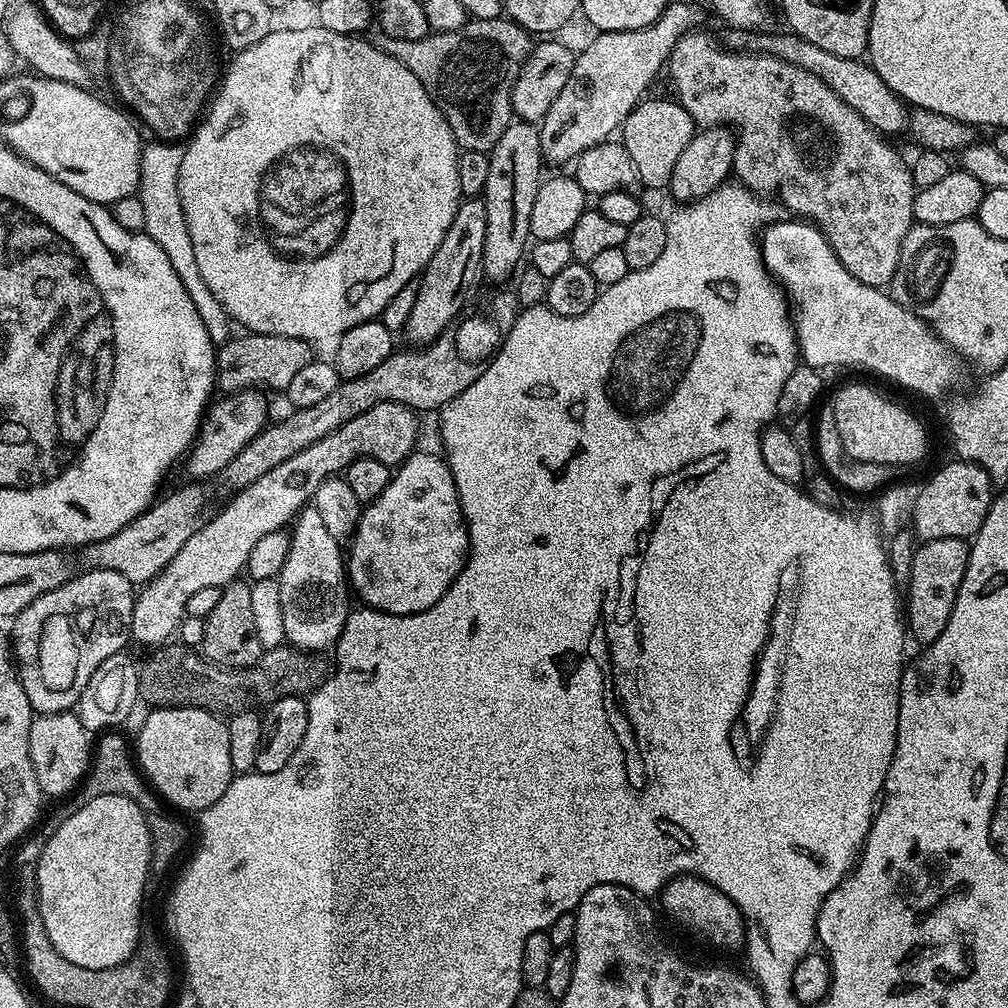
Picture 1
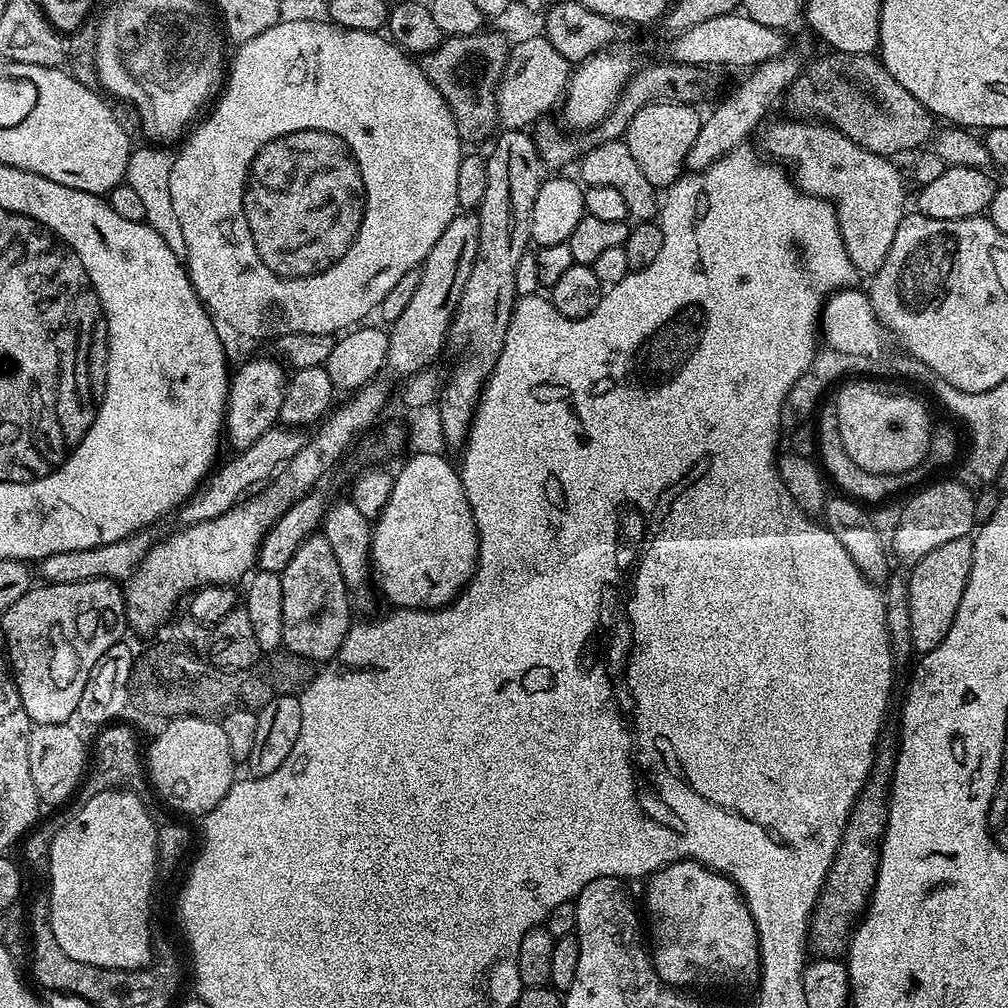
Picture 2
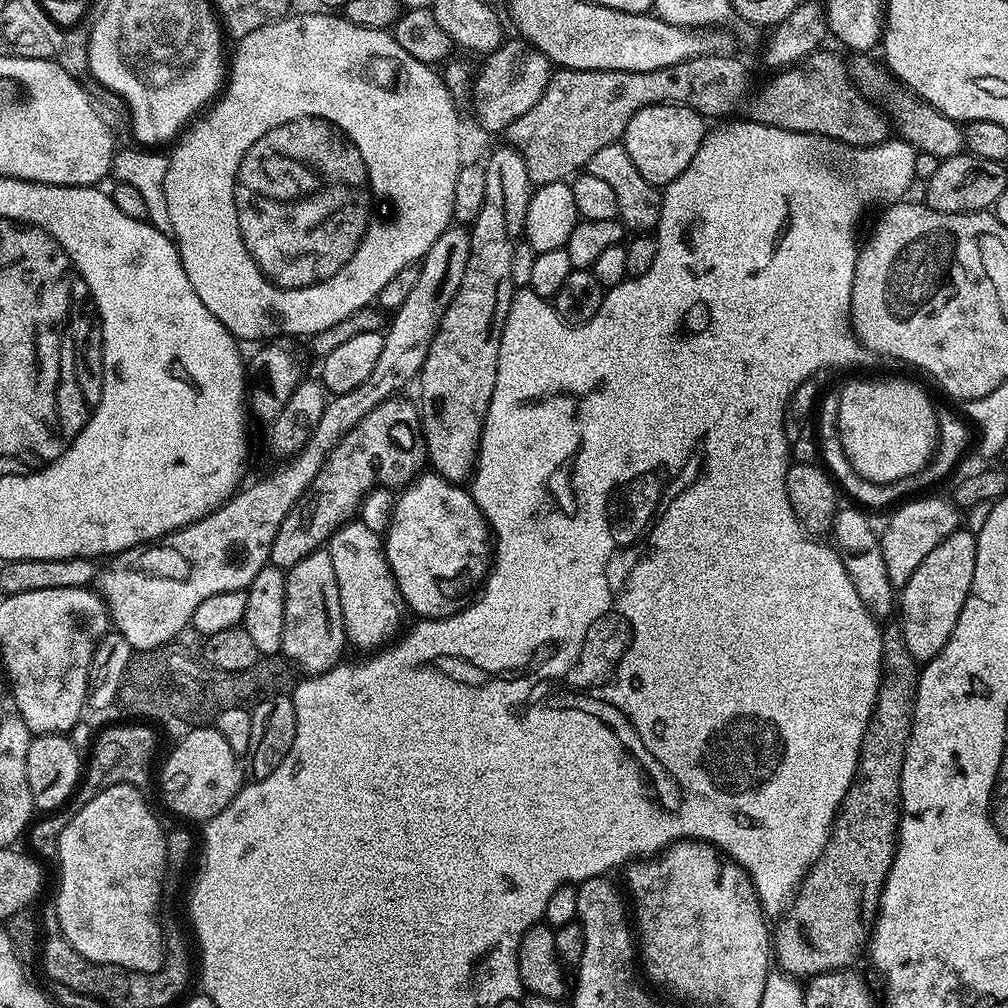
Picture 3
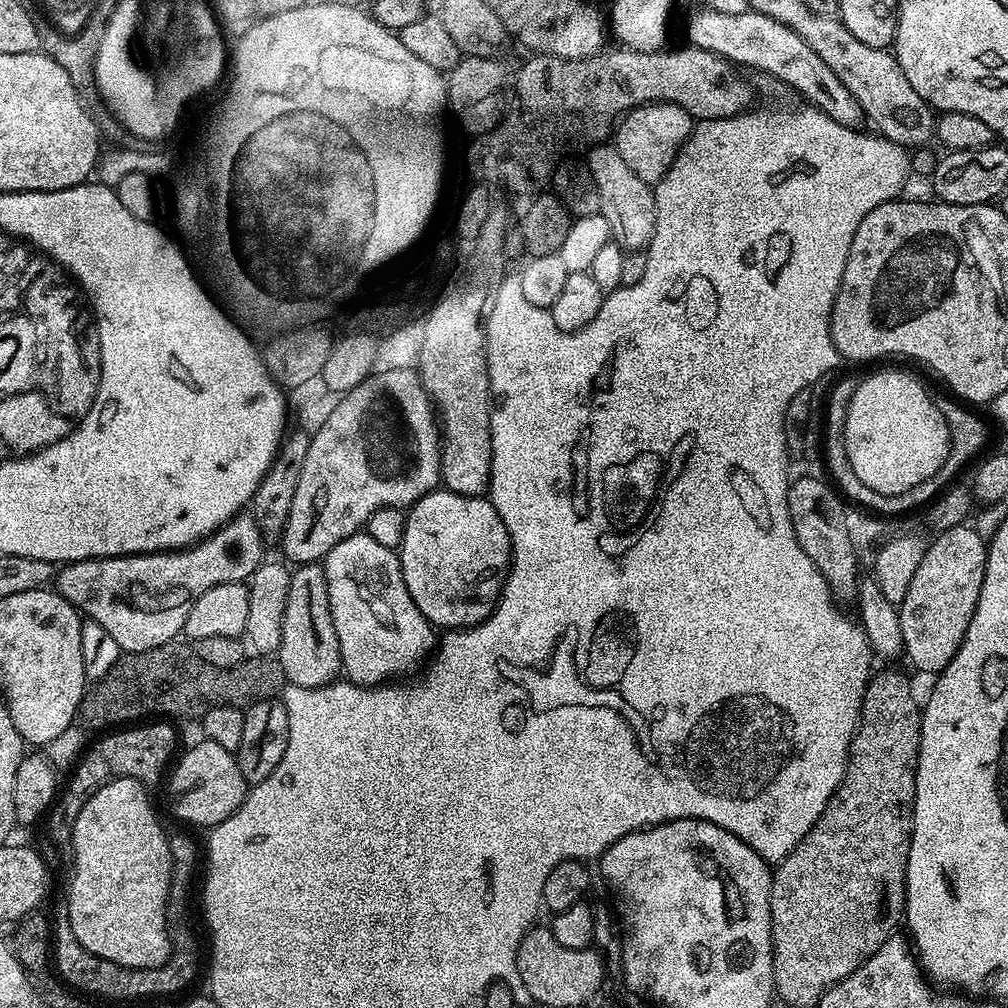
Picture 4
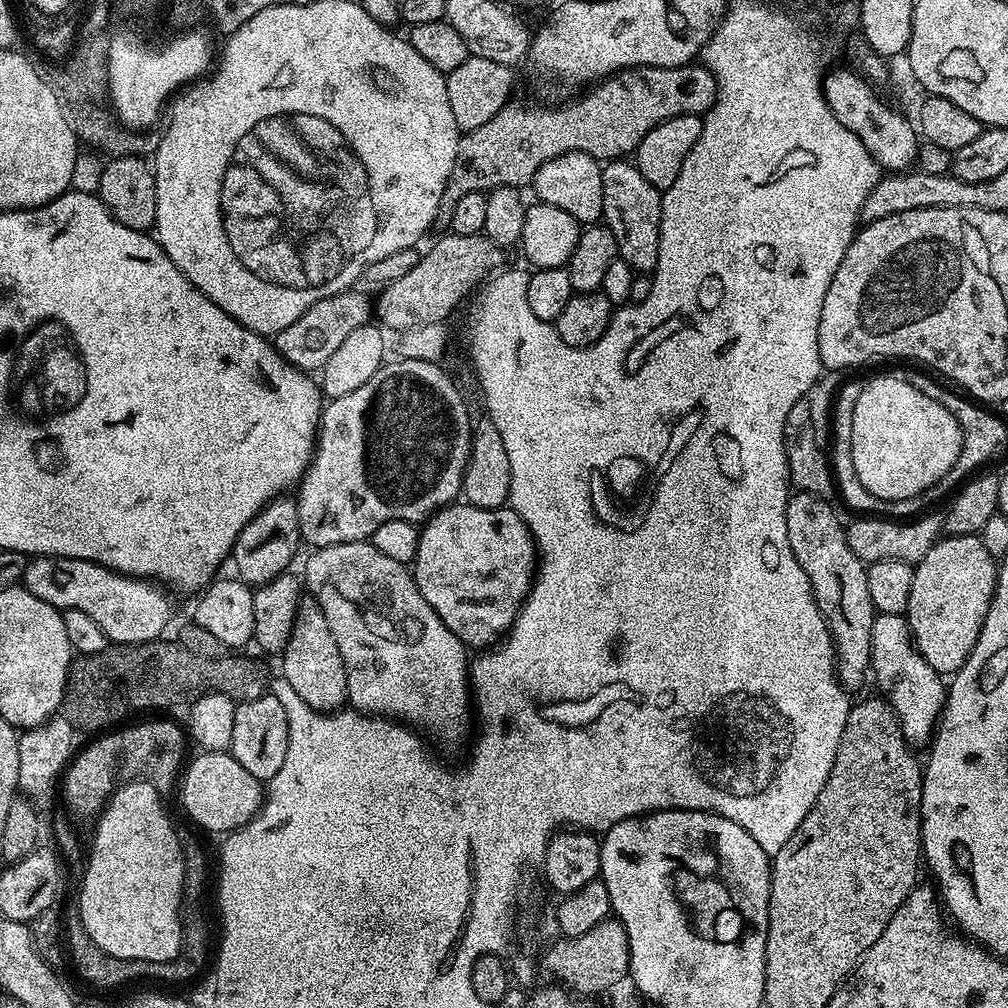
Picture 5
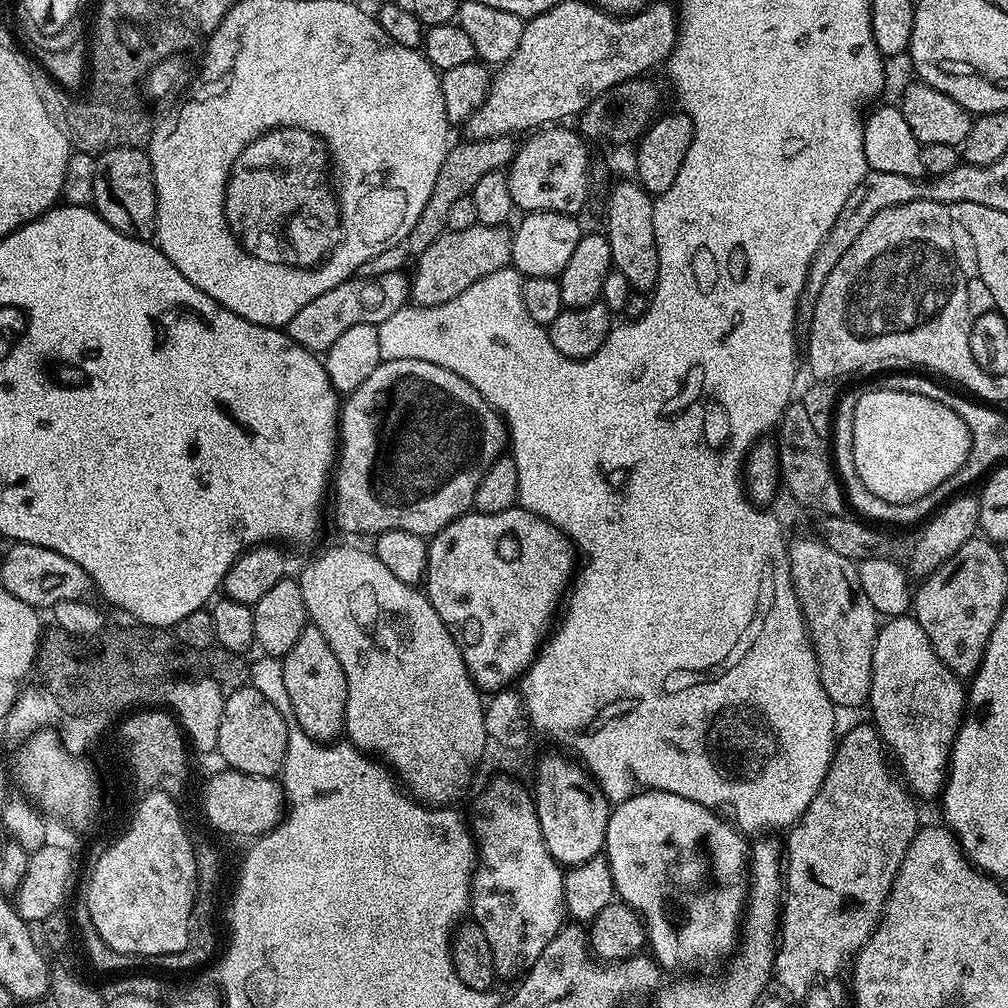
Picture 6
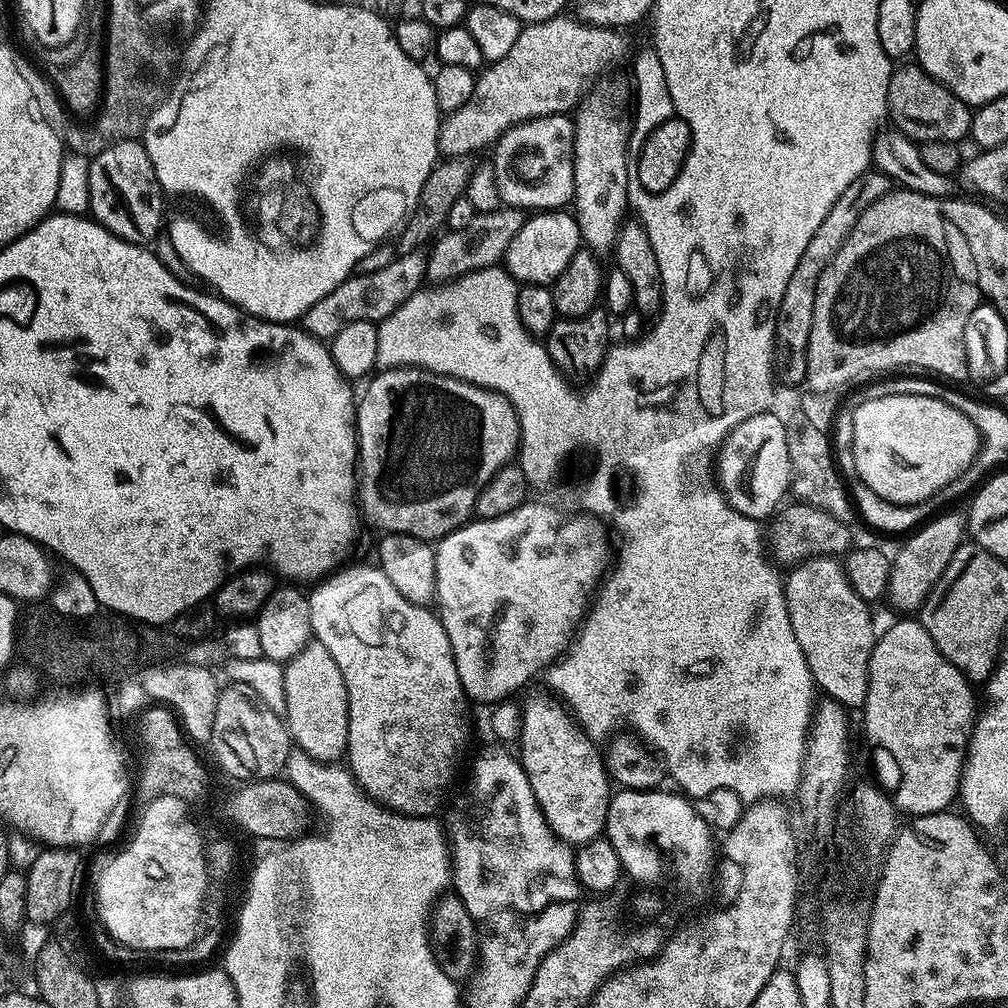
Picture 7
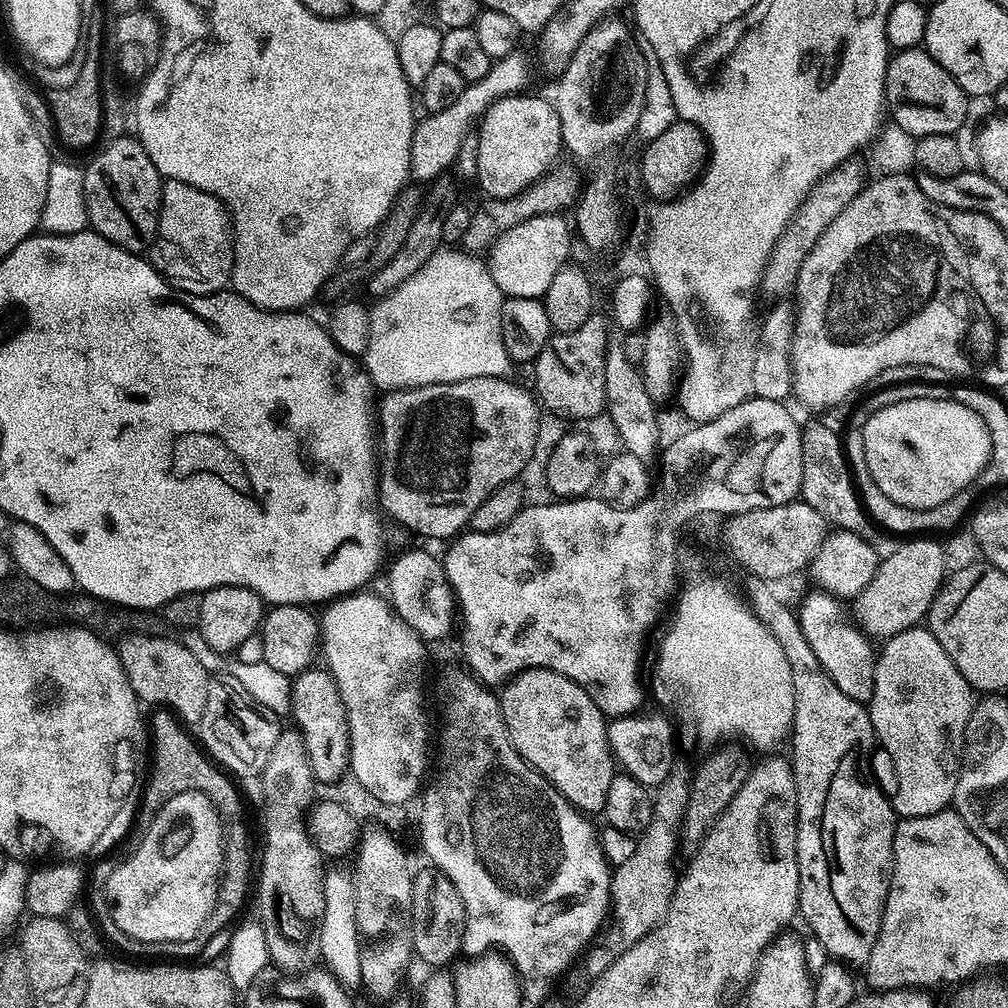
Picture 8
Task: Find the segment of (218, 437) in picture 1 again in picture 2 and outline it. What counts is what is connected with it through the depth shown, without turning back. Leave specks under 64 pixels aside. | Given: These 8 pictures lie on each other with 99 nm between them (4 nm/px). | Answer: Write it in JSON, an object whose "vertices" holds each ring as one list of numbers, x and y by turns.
{"vertices":[[258,356,231,373,223,435,227,443,229,440,233,444,233,449,243,450,254,446,254,442,258,442,266,430,277,427,284,397,286,368,279,359,269,356]]}

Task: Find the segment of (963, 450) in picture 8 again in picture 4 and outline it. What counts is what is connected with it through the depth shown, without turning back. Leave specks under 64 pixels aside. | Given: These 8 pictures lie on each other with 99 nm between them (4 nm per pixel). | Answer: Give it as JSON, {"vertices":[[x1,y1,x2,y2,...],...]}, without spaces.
{"vertices":[[876,372,857,383,846,410,844,441,854,474,858,474,870,490,883,496,902,496,918,486,918,482,926,482,926,478,944,465,950,450,946,418,938,410,935,399,931,395,928,397,923,382,915,380,908,372]]}

